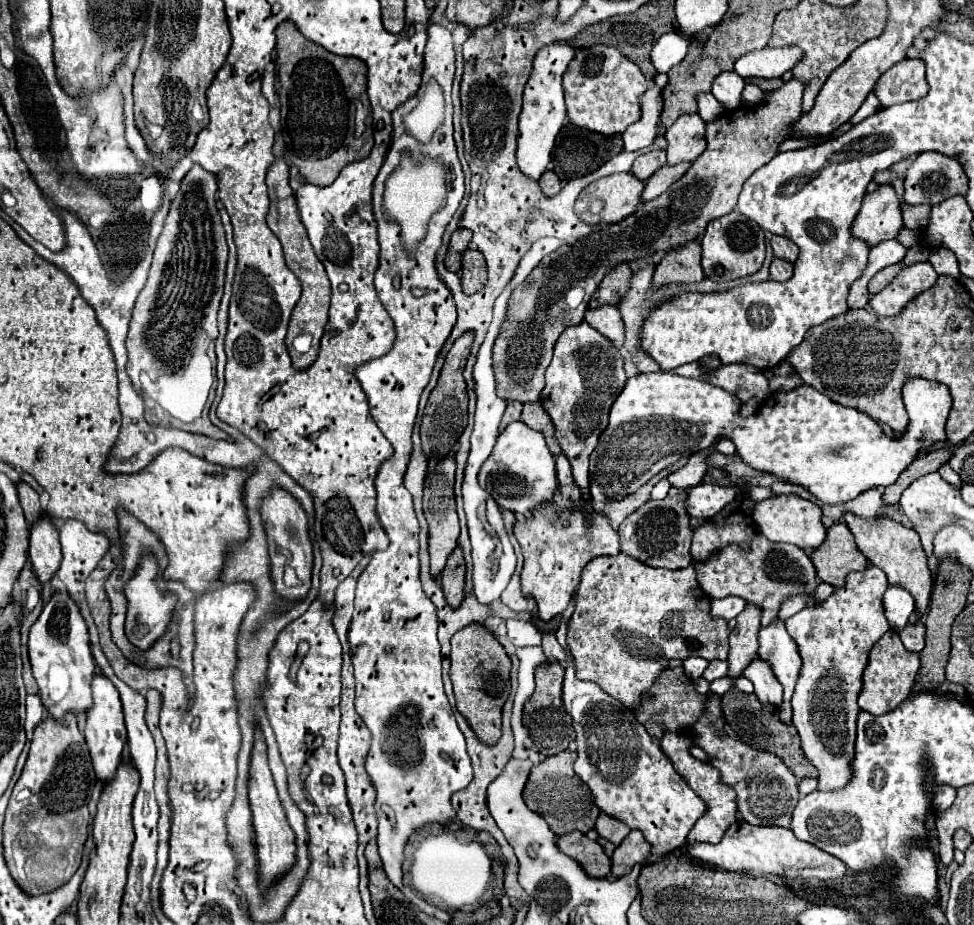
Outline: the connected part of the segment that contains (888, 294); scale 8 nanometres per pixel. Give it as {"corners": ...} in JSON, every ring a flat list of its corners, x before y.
{"corners":[[914,263,910,267,902,267,898,275,886,285,880,293,870,299,870,305,876,315,894,317,898,315,920,291,928,291,938,279,938,273,930,263]]}

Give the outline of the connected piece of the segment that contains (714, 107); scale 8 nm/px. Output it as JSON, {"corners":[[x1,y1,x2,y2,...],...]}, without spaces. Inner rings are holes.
{"corners":[[700,93,698,95,698,115,708,123,722,115,724,107,712,97,712,93]]}

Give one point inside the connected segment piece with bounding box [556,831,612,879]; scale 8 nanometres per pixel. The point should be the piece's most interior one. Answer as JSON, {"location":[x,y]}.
{"location":[588,853]}

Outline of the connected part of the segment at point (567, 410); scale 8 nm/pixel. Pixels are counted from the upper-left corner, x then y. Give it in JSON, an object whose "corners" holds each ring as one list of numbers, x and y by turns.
{"corners":[[586,321,576,327,568,327,558,337,554,359,546,369,546,387,540,395,540,403,554,423,556,439,562,447,562,453,568,455,574,481,590,503,588,457,598,443,598,437,606,429,610,407,626,385,626,379,628,377,624,373,620,351,614,347,614,343,610,343,610,339,602,337]]}

